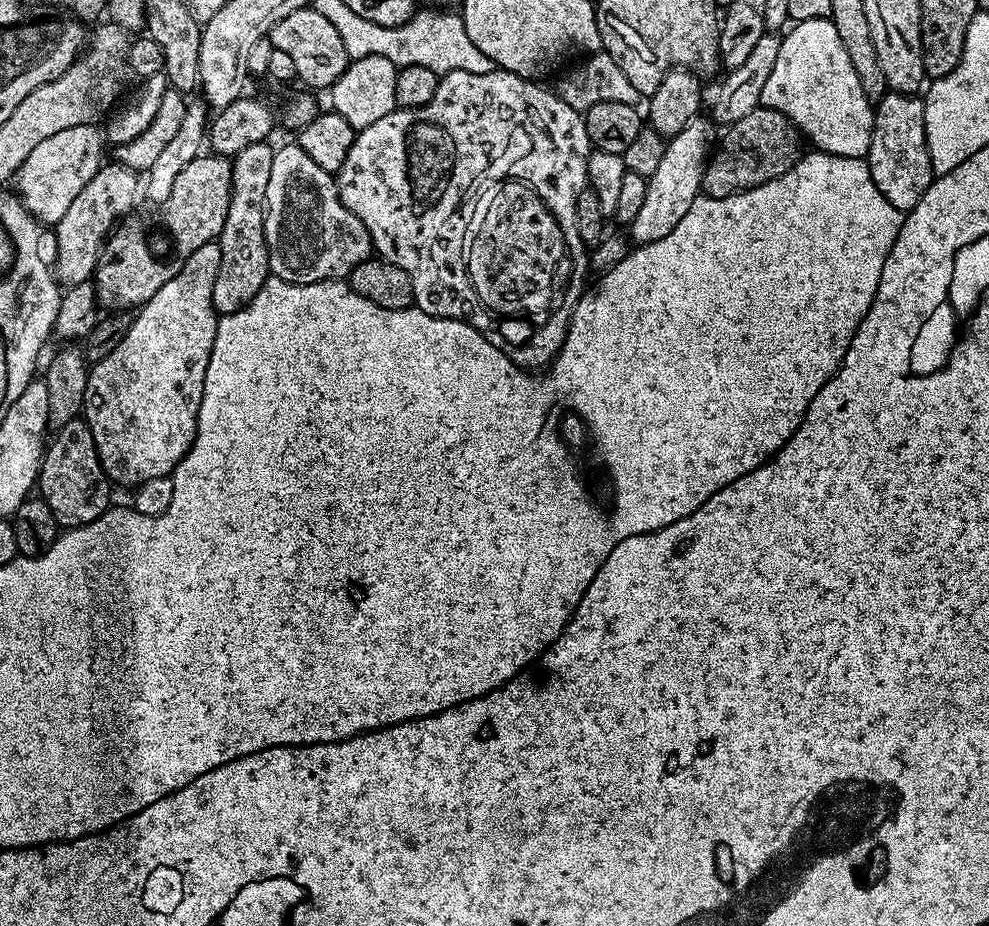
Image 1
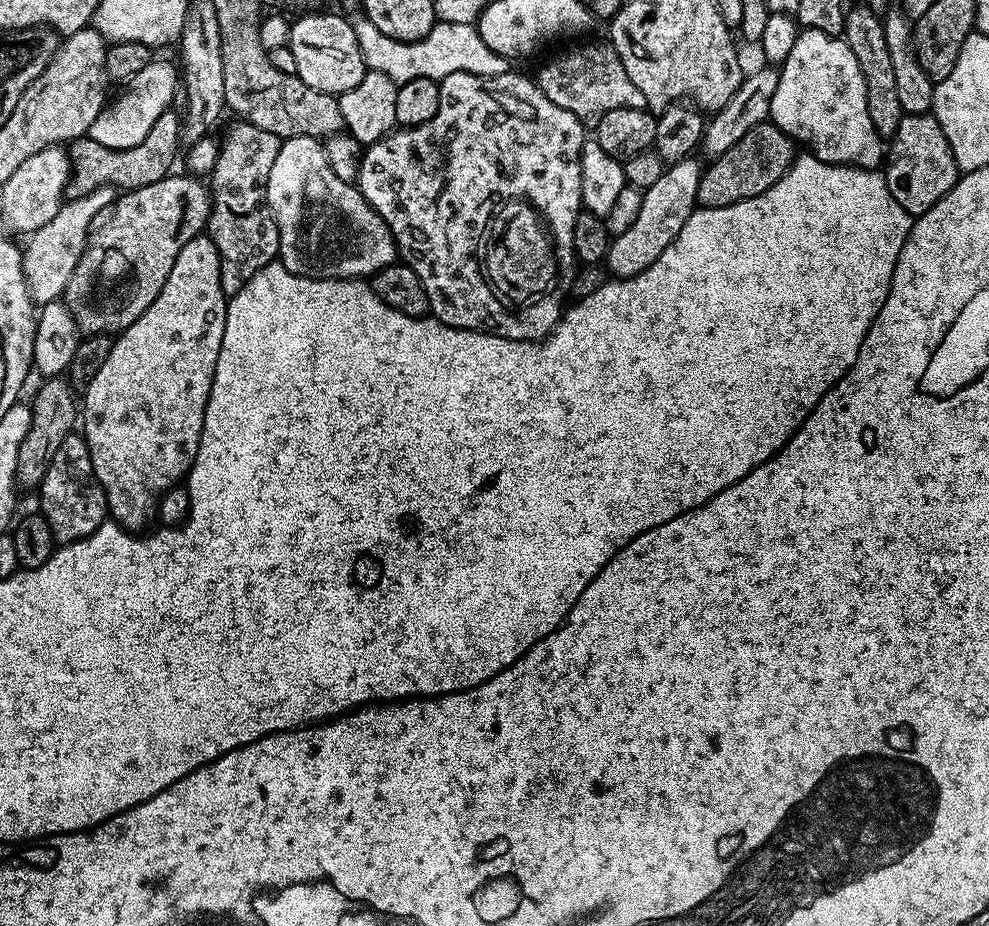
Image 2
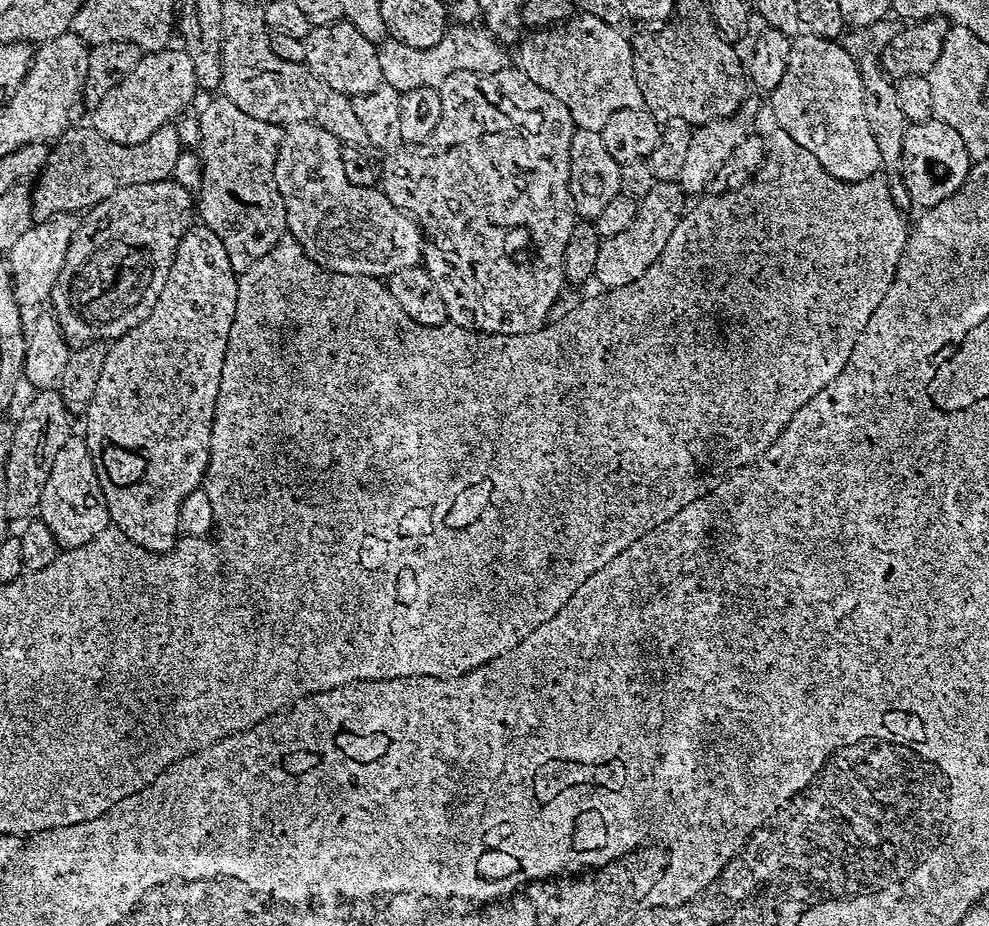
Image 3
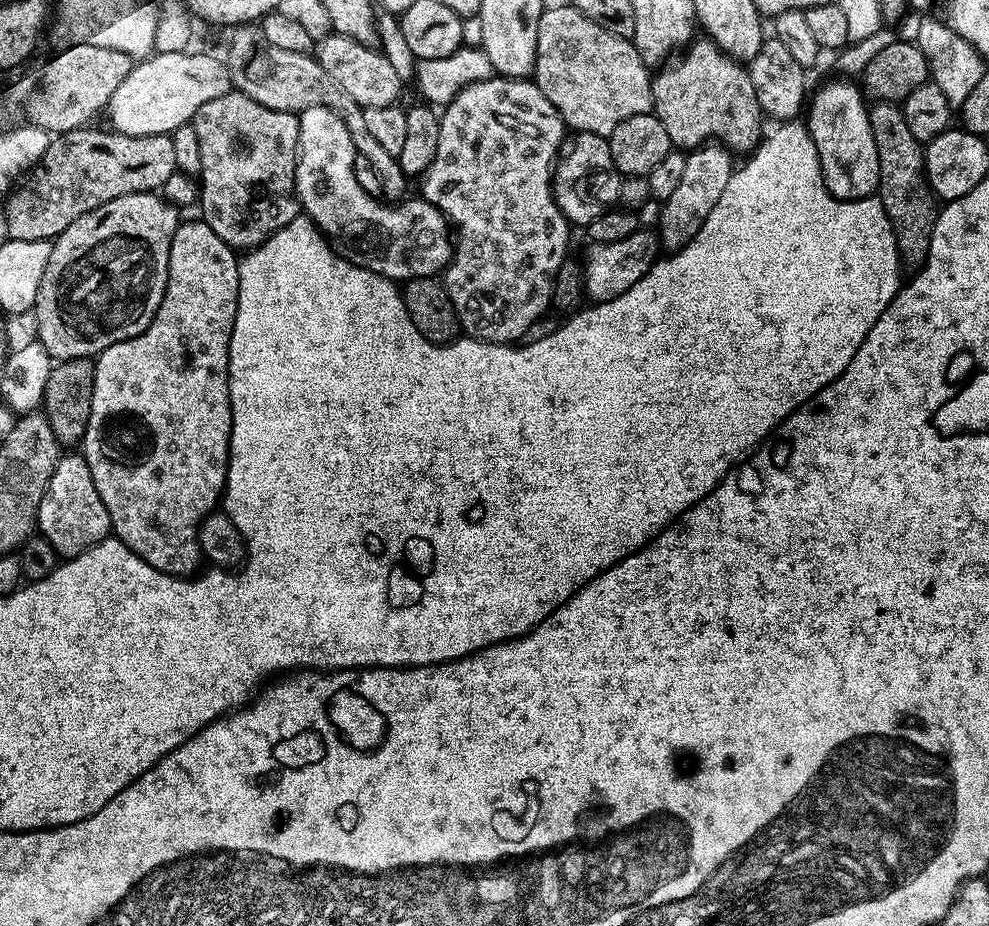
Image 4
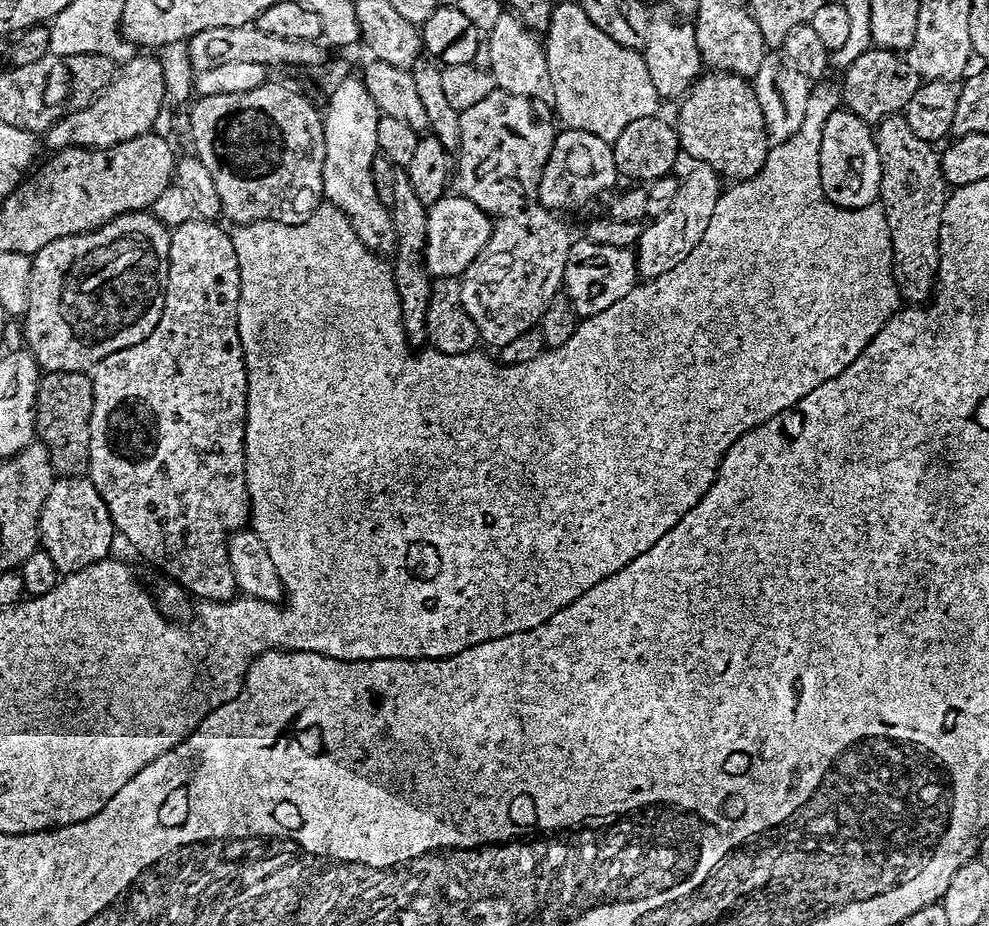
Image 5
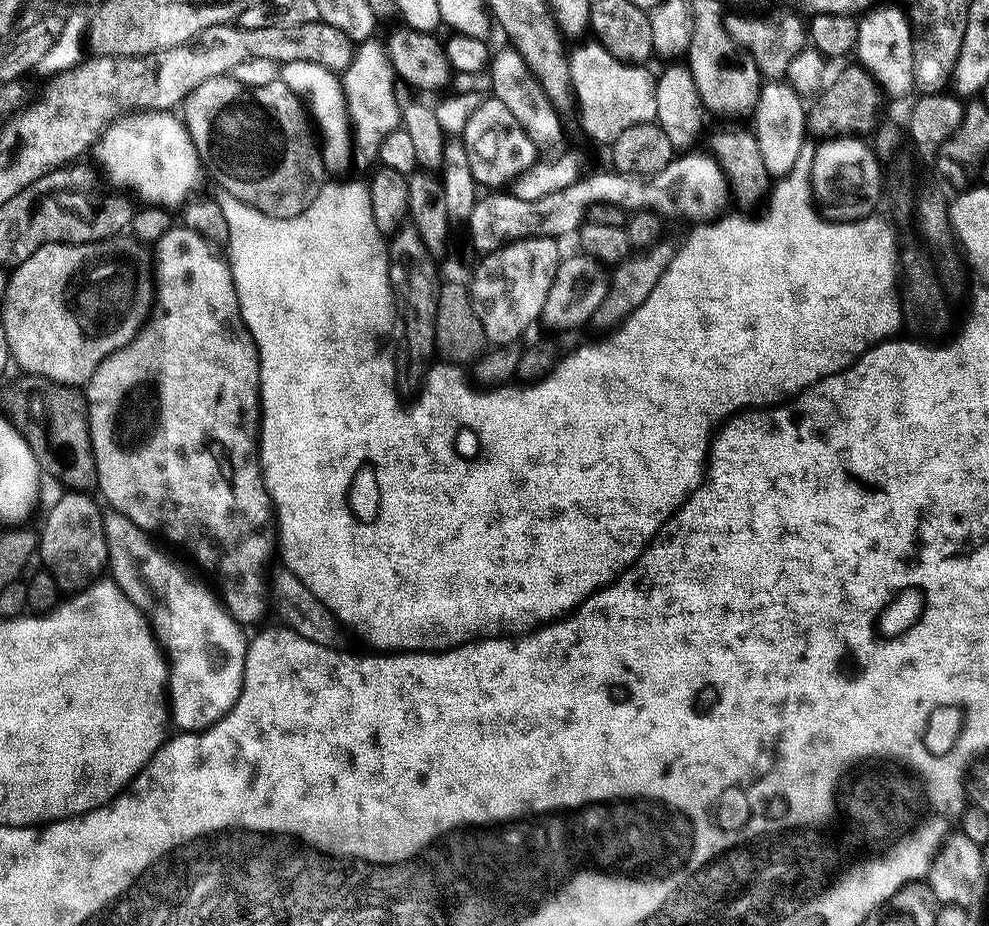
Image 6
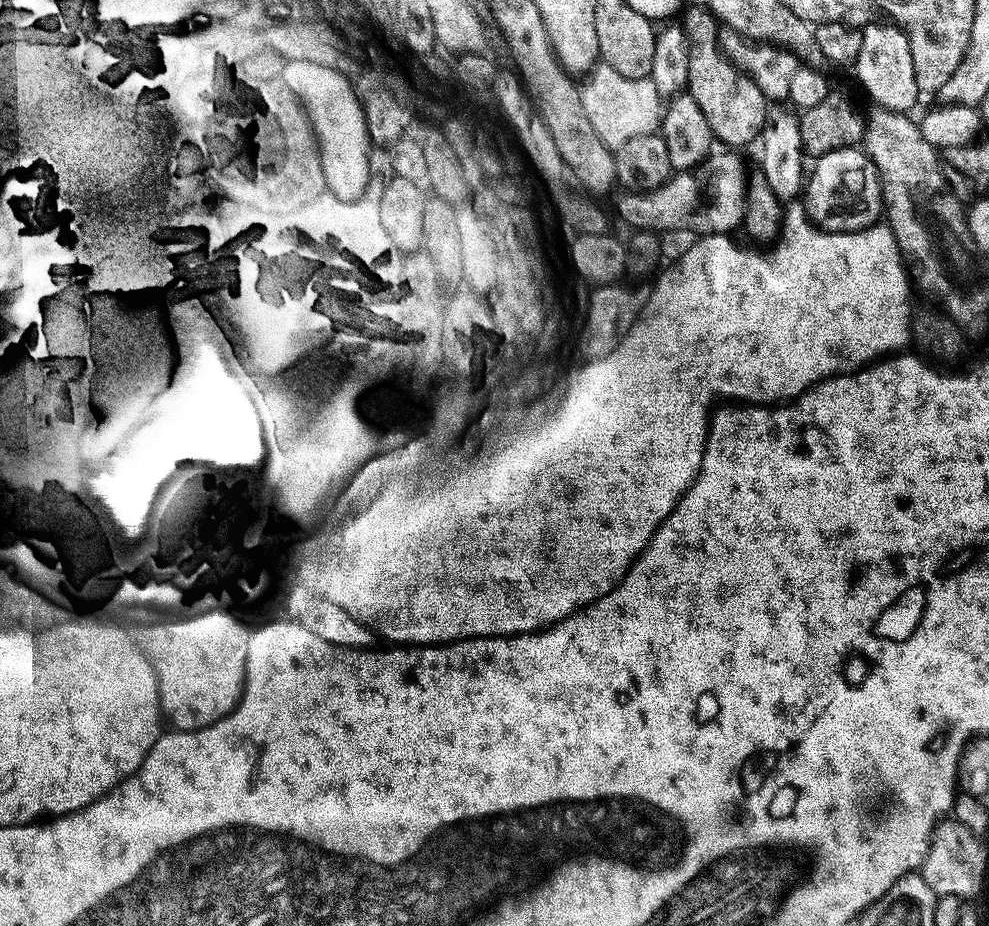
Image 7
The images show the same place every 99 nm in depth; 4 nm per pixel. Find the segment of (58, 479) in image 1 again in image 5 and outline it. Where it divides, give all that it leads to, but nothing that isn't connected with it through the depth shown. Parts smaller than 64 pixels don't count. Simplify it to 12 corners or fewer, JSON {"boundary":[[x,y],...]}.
{"boundary":[[87,483],[53,487],[39,555],[64,576],[109,555],[107,511]]}

